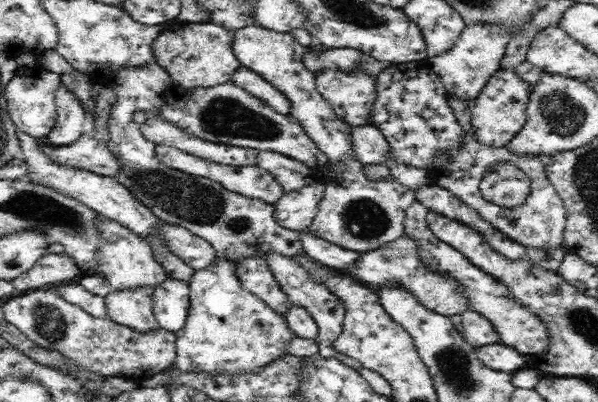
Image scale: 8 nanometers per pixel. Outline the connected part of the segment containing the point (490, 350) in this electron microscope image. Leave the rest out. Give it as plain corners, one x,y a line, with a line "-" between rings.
503,342
484,344
473,349
477,358
482,360
489,368
513,373
524,366
524,354

